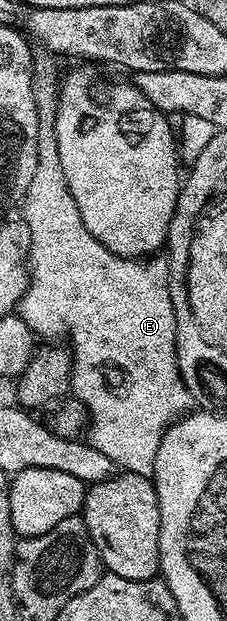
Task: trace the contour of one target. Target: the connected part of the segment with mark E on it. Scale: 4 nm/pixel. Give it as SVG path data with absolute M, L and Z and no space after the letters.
M39 104L36 175L32 175L32 183L22 200L22 214L30 232L28 283L34 287L30 297L23 295L26 309L50 309L54 313L52 334L70 333L74 358L72 393L84 403L88 414L88 444L96 447L96 451L104 451L119 470L153 478L160 439L166 428L191 408L192 397L178 373L178 332L170 294L170 262L162 255L145 259L116 255L84 227L76 199L68 191L64 167L60 167L54 126L57 114L53 104Z

